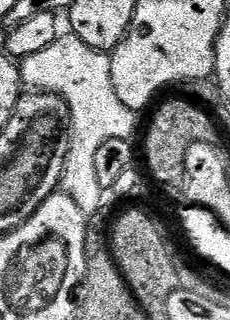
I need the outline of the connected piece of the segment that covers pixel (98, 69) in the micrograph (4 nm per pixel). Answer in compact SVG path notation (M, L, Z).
M70 32L61 34L38 54L29 54L29 58L18 61L18 65L19 79L28 89L57 94L69 106L71 141L61 191L73 198L90 218L100 211L105 197L101 182L97 182L97 150L112 138L131 140L134 137L136 109L125 106L125 102L117 98L117 90L113 90L110 55L86 46Z

